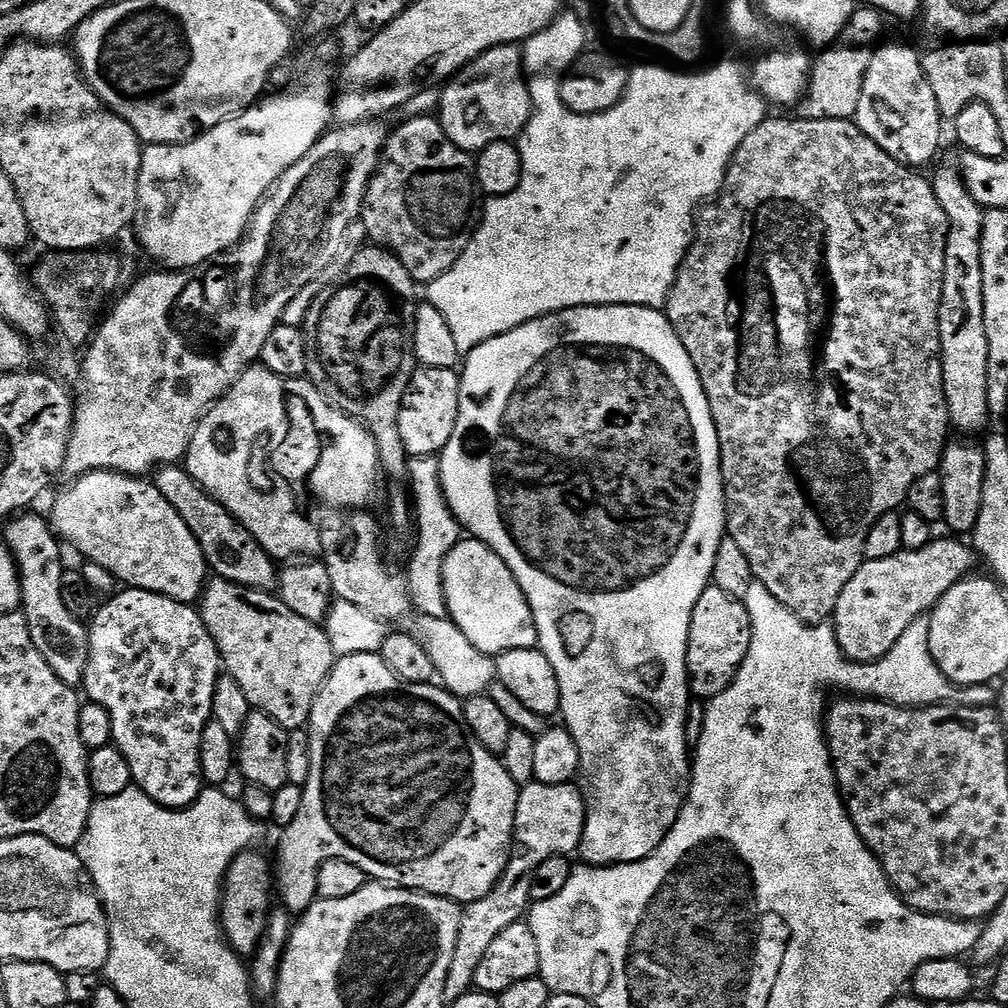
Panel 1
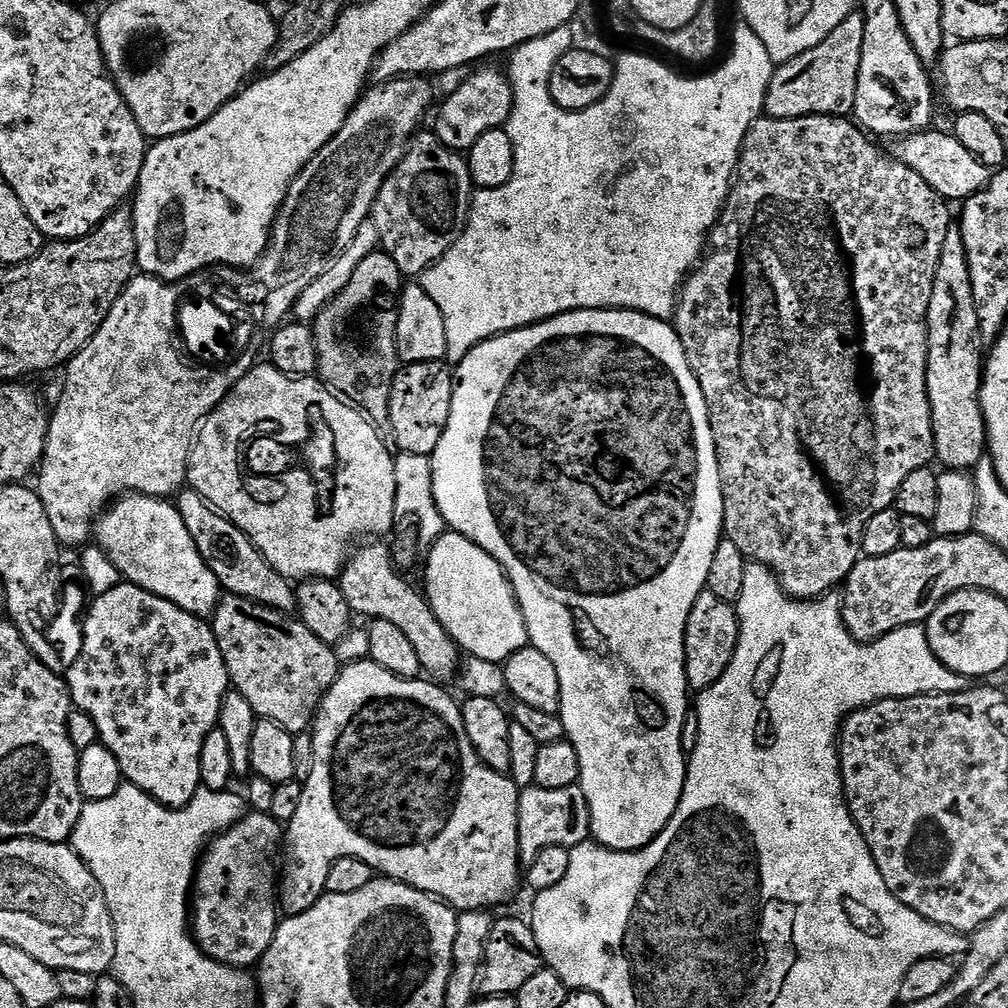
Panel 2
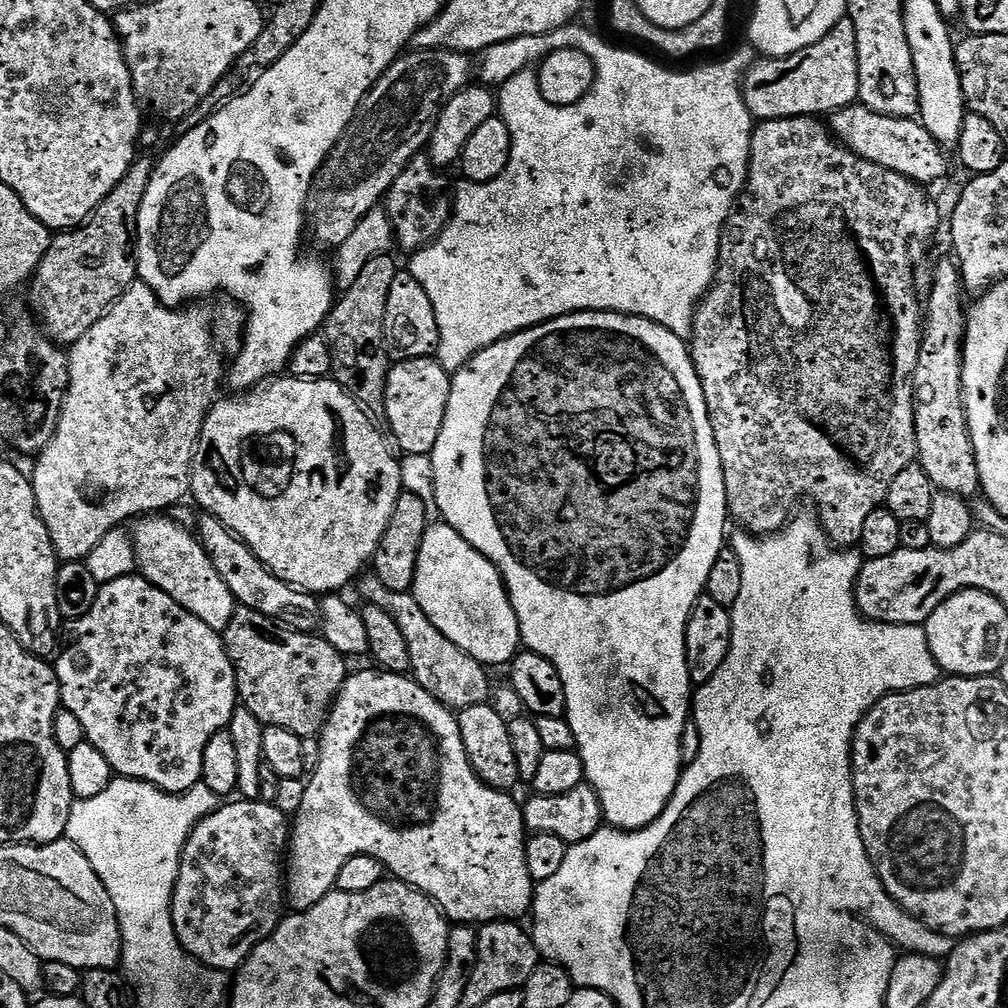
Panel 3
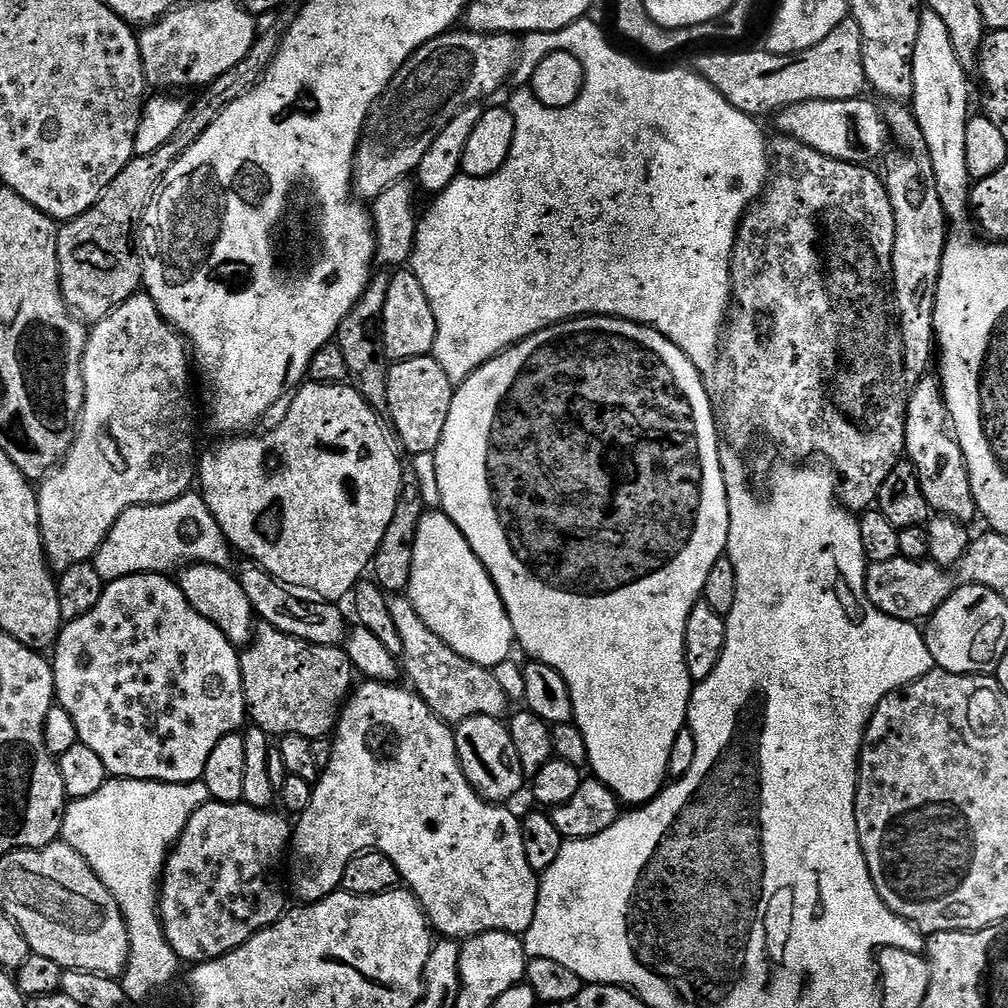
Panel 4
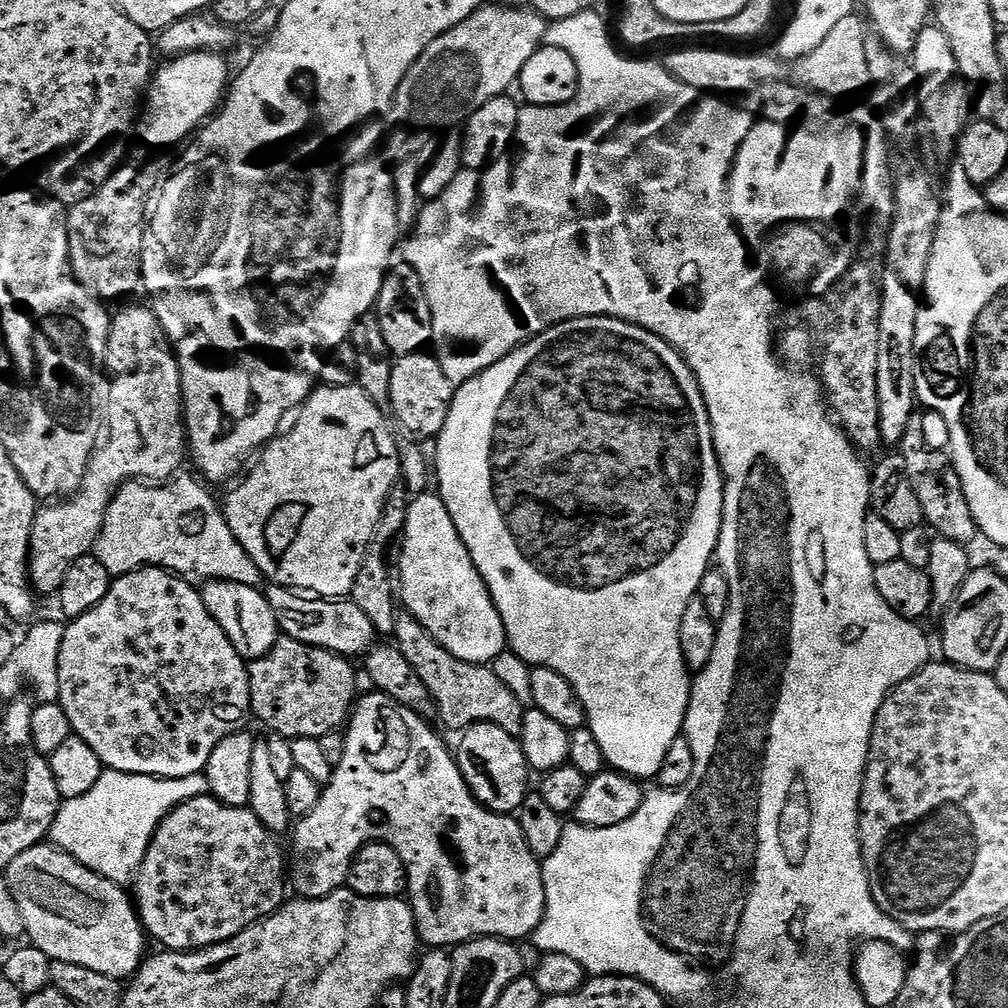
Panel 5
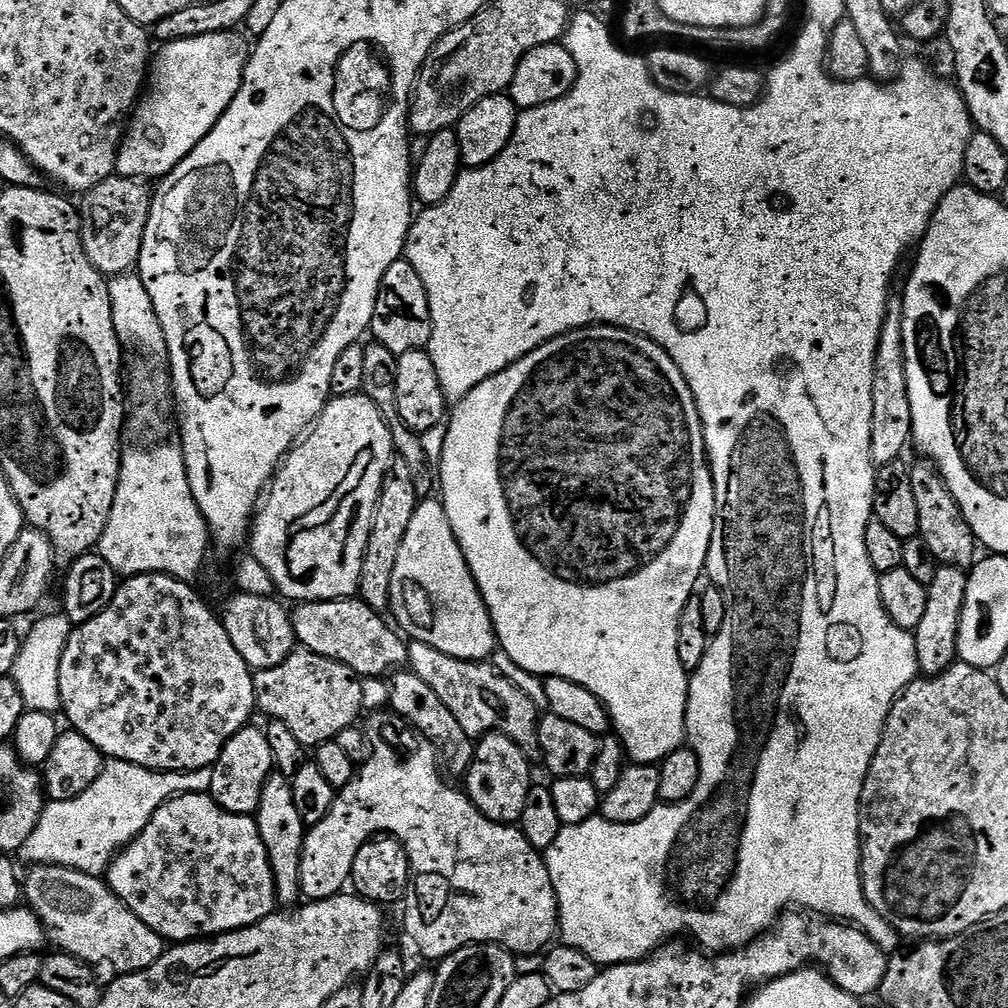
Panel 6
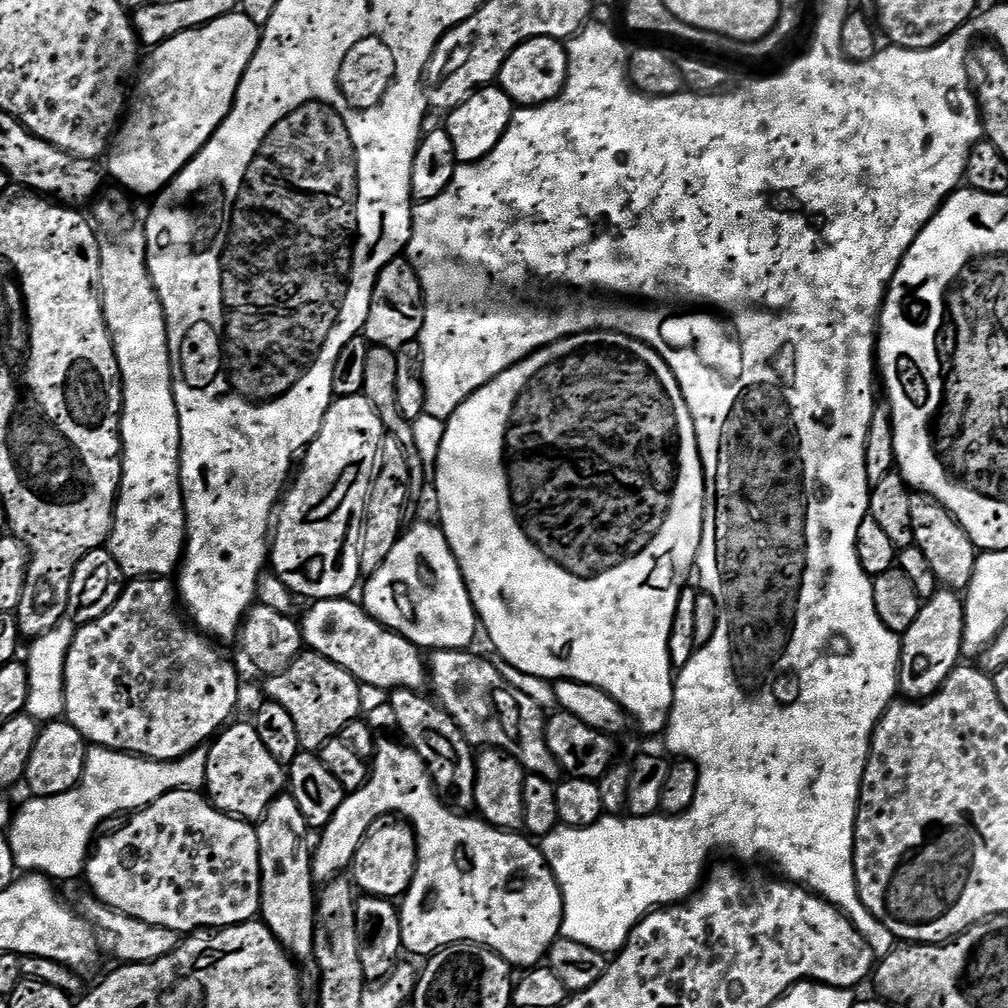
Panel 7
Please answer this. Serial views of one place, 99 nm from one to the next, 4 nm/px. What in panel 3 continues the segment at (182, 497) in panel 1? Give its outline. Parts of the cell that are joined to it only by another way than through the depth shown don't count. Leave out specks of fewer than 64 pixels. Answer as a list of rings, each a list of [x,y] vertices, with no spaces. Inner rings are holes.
[[[207,514],[201,517],[198,531],[200,545],[206,550],[210,562],[214,562],[214,570],[218,570],[222,582],[230,586],[230,594],[234,594],[237,605],[258,610],[277,624],[293,628],[296,632],[315,633],[319,629],[320,600],[313,593],[302,592],[279,580],[218,518]]]

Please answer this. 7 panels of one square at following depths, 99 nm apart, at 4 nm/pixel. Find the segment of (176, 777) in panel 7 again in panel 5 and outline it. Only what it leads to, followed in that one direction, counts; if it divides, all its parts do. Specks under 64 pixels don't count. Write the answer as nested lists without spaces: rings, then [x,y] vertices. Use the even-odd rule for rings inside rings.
[[[104,770],[89,792],[61,803],[50,840],[55,847],[82,862],[82,866],[105,876],[110,882],[128,886],[133,883],[146,858],[146,850],[164,819],[179,804],[193,800],[195,796],[207,795],[208,779],[203,774],[164,780],[160,776],[135,776]]]

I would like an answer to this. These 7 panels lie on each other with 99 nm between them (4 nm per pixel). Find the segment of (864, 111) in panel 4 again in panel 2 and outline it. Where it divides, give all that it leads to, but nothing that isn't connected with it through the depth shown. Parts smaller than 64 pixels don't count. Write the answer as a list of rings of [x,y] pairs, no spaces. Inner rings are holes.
[[[936,131],[916,132],[912,136],[899,137],[893,143],[896,145],[890,148],[891,155],[898,162],[910,166],[910,170],[917,172],[922,182],[929,184],[942,199],[949,202],[969,200],[992,179],[993,169],[978,162],[978,158],[974,158],[974,154],[970,154],[970,150],[966,150],[966,146],[962,146],[962,142],[958,142],[958,138],[951,131]]]

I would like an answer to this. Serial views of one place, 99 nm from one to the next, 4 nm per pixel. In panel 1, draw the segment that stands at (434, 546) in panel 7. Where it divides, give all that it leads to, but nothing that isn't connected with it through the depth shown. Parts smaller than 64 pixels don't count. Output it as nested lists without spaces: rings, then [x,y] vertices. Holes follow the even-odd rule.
[[[461,538],[446,554],[446,562],[442,566],[442,582],[448,603],[448,615],[482,650],[493,658],[510,650],[526,650],[537,647],[538,630],[534,622],[534,614],[528,605],[526,594],[518,586],[514,574],[482,541],[475,538]]]

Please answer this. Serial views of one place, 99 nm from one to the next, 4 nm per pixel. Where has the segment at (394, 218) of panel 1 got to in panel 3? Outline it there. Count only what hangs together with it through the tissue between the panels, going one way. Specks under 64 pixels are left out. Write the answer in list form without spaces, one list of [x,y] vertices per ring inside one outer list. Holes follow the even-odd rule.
[[[421,154],[413,160],[409,160],[408,164],[402,170],[402,174],[398,174],[398,178],[394,178],[394,182],[390,186],[386,199],[383,201],[382,207],[388,212],[389,222],[392,223],[392,230],[395,236],[395,247],[401,248],[405,254],[413,252],[421,252],[426,245],[434,243],[442,234],[442,230],[452,218],[452,201],[454,199],[453,185],[448,185],[448,180],[443,171],[437,168],[427,155]]]

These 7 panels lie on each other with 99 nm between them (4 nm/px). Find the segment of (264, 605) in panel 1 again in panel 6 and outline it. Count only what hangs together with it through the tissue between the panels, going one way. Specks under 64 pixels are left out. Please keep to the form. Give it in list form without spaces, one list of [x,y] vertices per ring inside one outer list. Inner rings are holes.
[[[297,647],[278,666],[261,668],[252,677],[256,708],[264,711],[268,718],[283,722],[289,728],[294,738],[302,742],[305,749],[315,750],[319,744],[334,740],[342,730],[353,727],[360,716],[360,707],[364,704],[364,688],[361,677],[356,675],[350,666],[337,660],[326,658],[322,654],[314,654],[308,648]]]

